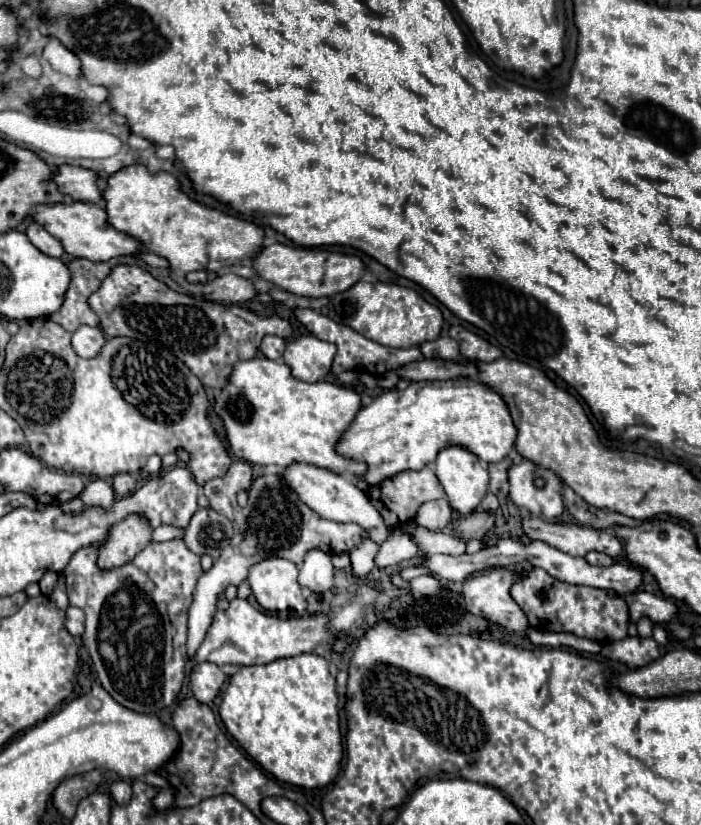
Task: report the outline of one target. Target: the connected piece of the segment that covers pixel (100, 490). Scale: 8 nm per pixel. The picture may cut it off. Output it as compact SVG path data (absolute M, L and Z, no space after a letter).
M101 479L87 483L79 497L81 497L81 501L85 501L87 505L89 505L89 501L93 501L93 505L103 507L103 509L111 509L113 503L117 501L113 489L111 489L105 481L101 481Z

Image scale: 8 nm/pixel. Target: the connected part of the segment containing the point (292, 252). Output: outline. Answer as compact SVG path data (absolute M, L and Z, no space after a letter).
M275 243L275 245L269 245L265 247L253 261L253 267L257 269L257 273L271 281L273 285L277 287L283 287L285 291L289 293L295 293L295 295L305 295L305 297L323 297L323 277L325 277L325 255L317 255L317 257L303 257L299 259L299 251L303 249L297 249L297 247L289 247L289 245L281 245L281 243Z

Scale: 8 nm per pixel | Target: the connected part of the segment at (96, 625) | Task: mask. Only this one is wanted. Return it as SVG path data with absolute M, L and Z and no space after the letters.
M181 539L155 543L151 541L147 549L143 549L135 561L125 563L121 567L113 567L111 571L99 569L97 565L97 547L83 547L73 553L69 565L65 567L65 581L69 603L73 607L83 609L87 617L87 627L83 633L83 647L91 657L91 671L101 681L103 689L121 705L139 711L139 713L159 713L163 707L171 705L181 691L181 683L185 677L187 657L187 610L193 601L193 589L203 573L199 555L191 553Z

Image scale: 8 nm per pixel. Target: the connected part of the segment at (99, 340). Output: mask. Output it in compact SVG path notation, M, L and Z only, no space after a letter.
M81 325L75 333L73 333L73 349L77 351L77 355L81 357L93 357L101 351L101 347L105 345L105 335L99 327L89 327L89 325Z

